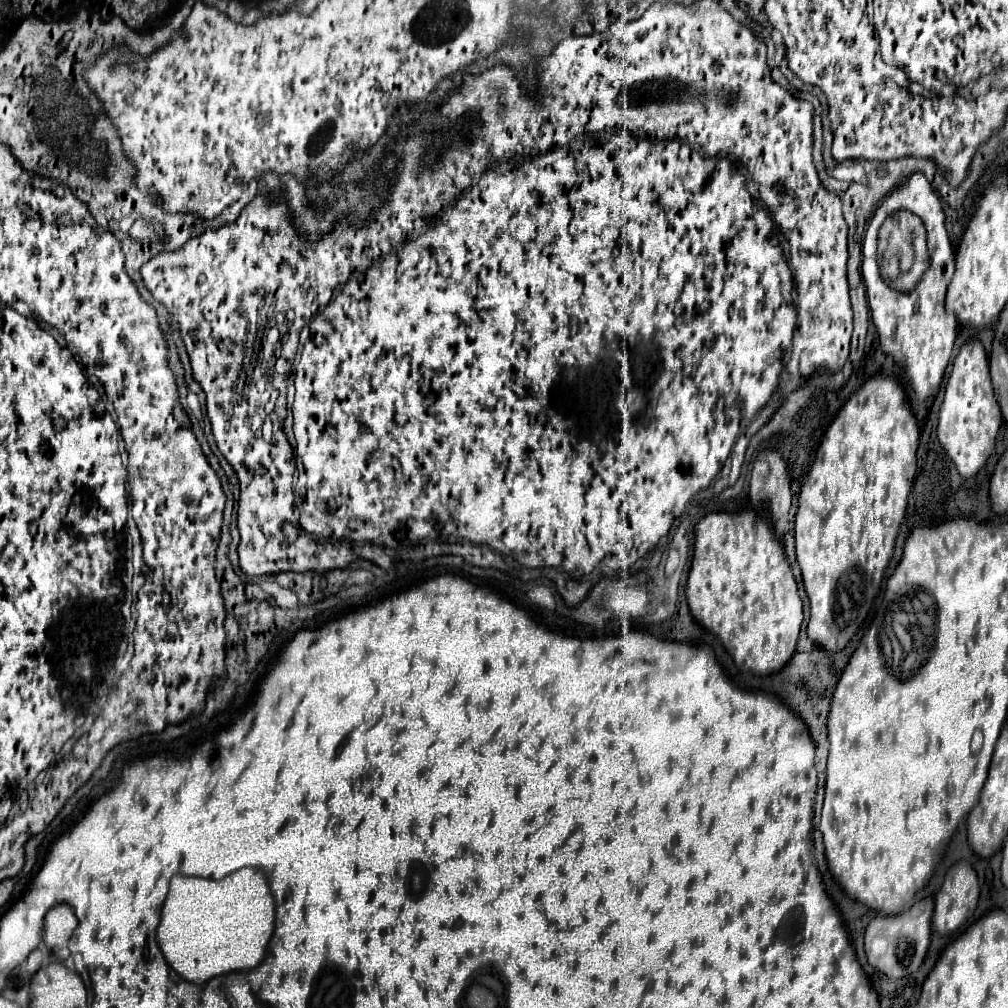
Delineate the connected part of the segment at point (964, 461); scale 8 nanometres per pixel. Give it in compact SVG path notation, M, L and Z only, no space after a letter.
M969 339L967 343L963 343L959 355L955 357L953 371L945 387L945 399L939 409L939 425L937 425L937 439L949 453L957 471L963 477L973 477L985 465L985 461L993 453L999 425L1001 425L1001 411L991 387L985 349L979 339Z

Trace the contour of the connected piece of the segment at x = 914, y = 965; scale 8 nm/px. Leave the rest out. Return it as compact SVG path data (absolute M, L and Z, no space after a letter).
M925 897L917 901L903 915L875 917L865 929L865 955L869 965L891 979L899 979L915 973L921 967L929 949L931 917L933 917L933 897Z

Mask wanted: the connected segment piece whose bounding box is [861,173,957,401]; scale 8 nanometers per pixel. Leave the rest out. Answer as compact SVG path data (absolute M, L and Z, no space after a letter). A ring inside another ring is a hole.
M913 173L903 183L899 183L889 195L885 195L883 203L877 207L875 215L869 221L865 241L863 241L863 261L861 261L861 275L867 289L871 319L873 325L877 327L881 349L887 355L891 355L897 363L905 365L909 381L919 401L927 401L931 395L937 393L957 337L957 317L953 317L953 313L945 313L945 291L953 275L955 253L949 241L949 233L945 229L945 213L941 209L939 197L929 195L929 191L933 191L933 187L923 177L923 173ZM899 209L907 209L915 213L925 223L927 245L931 253L931 267L925 271L923 281L911 293L899 293L899 291L889 293L889 287L883 283L875 261L877 229L881 227L887 215Z

